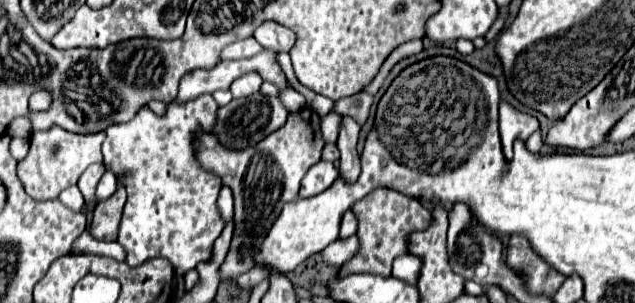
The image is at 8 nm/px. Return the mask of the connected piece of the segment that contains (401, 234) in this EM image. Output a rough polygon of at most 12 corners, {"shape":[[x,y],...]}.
{"shape":[[373,189],[353,205],[361,251],[339,271],[391,275],[407,235],[431,223],[419,201]]}

